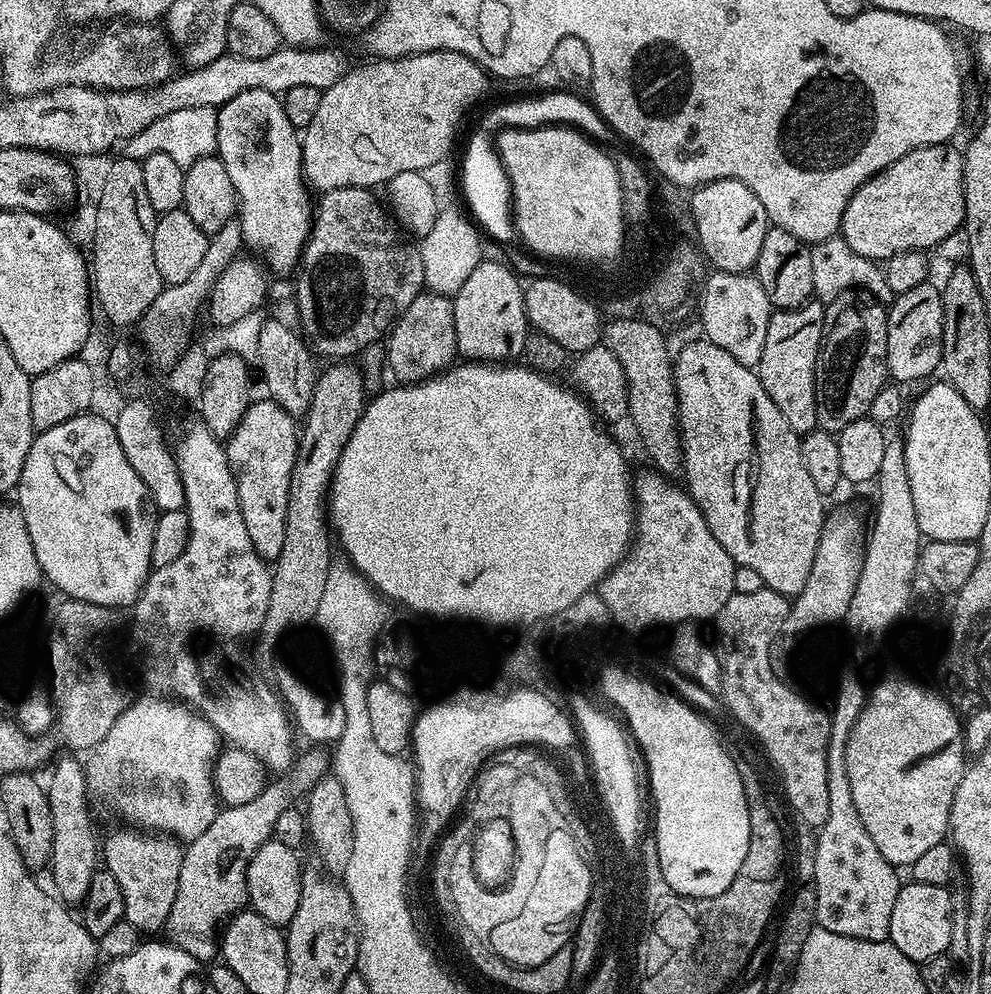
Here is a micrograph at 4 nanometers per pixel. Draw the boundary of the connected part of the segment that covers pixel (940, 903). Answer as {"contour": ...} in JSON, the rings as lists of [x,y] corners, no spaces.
{"contour":[[[915,882],[905,883],[901,887],[894,902],[894,910],[890,913],[888,940],[898,950],[902,950],[906,958],[919,962],[926,958],[945,955],[949,951],[948,947],[952,944],[952,896],[948,891],[947,887],[926,886]]]}

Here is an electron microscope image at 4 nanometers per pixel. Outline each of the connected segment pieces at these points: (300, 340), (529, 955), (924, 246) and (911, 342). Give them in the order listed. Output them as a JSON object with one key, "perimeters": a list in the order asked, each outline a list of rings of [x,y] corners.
{"perimeters":[[[[274,318],[263,321],[254,360],[255,363],[260,363],[260,376],[264,379],[265,390],[268,391],[265,393],[293,418],[305,415],[314,394],[318,367],[316,368],[312,359],[314,359],[312,349],[296,328],[282,326],[282,322]]],[[[552,835],[543,864],[524,912],[517,920],[512,920],[512,924],[502,925],[494,938],[494,946],[500,948],[500,953],[522,968],[538,967],[573,939],[593,888],[591,870],[574,836]]],[[[928,144],[925,148],[915,148],[910,154],[898,158],[898,162],[871,176],[847,197],[848,205],[842,208],[844,217],[840,232],[848,243],[849,253],[864,256],[867,260],[886,262],[896,252],[932,250],[947,236],[961,231],[964,223],[964,158],[959,147],[952,147],[948,144]]],[[[929,282],[914,290],[899,293],[888,308],[886,354],[888,374],[895,383],[909,386],[915,380],[927,381],[932,371],[941,367],[942,334],[944,333],[944,297],[941,289]]]]}

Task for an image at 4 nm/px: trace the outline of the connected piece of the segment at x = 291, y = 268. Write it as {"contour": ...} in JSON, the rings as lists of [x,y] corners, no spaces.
{"contour":[[[246,90],[217,111],[216,152],[230,174],[230,182],[234,182],[244,248],[264,252],[263,267],[273,277],[295,273],[304,243],[312,233],[314,200],[308,197],[301,147],[298,130],[286,118],[277,93]]]}

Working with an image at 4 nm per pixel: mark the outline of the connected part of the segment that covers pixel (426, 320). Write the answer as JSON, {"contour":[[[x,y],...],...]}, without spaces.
{"contour":[[[431,290],[421,292],[420,296],[414,298],[414,302],[410,302],[410,306],[406,306],[404,313],[396,319],[387,340],[386,368],[400,379],[397,381],[401,385],[418,384],[445,371],[458,356],[451,299]]]}

